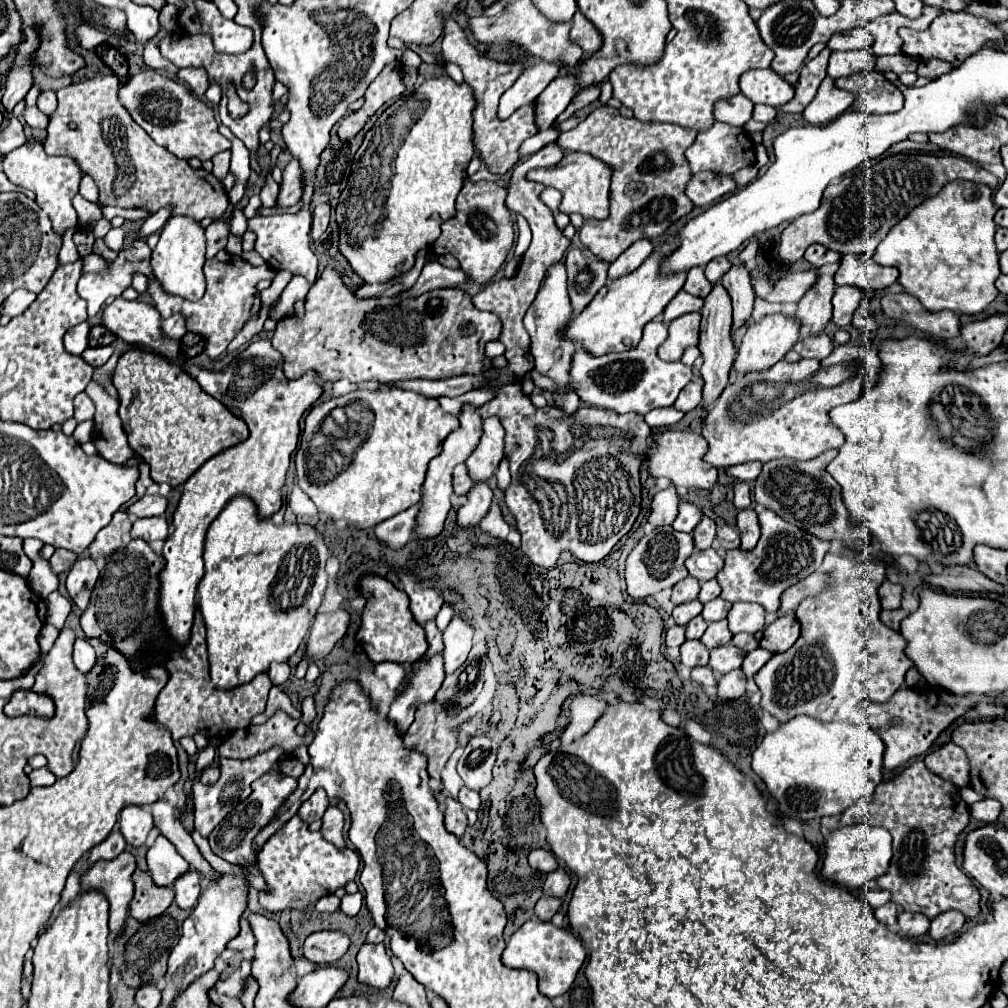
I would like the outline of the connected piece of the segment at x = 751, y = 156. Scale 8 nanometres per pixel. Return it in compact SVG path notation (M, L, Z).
M717 122L713 124L707 132L699 132L695 142L689 146L685 152L691 172L713 172L713 174L723 174L723 176L733 176L737 170L753 166L755 164L755 142L749 138L749 134L743 128L735 128L731 124Z

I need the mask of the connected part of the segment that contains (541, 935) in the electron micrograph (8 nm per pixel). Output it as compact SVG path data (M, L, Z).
M529 920L527 924L523 924L517 932L513 932L513 936L509 938L505 950L503 950L503 964L511 966L511 968L525 968L537 974L539 978L539 992L547 998L555 998L565 994L579 968L585 962L585 948L581 944L581 940L563 928L555 928L551 922L541 922L541 920Z

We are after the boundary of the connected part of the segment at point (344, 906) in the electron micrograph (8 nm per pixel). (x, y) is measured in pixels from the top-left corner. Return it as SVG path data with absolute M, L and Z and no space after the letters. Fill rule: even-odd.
M357 892L357 894L345 894L345 898L341 900L341 908L339 910L345 916L355 916L361 910L361 904L363 904L361 892Z

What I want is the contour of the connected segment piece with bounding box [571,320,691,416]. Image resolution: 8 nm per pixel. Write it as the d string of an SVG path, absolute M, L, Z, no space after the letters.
M651 320L643 330L641 342L631 350L597 358L581 352L579 348L575 352L571 378L575 380L575 388L579 388L581 402L597 408L609 408L617 414L635 412L641 416L645 416L653 408L671 406L681 388L691 380L691 368L683 362L663 362L657 356L657 346L661 346L665 338L667 324L663 324L661 320Z

